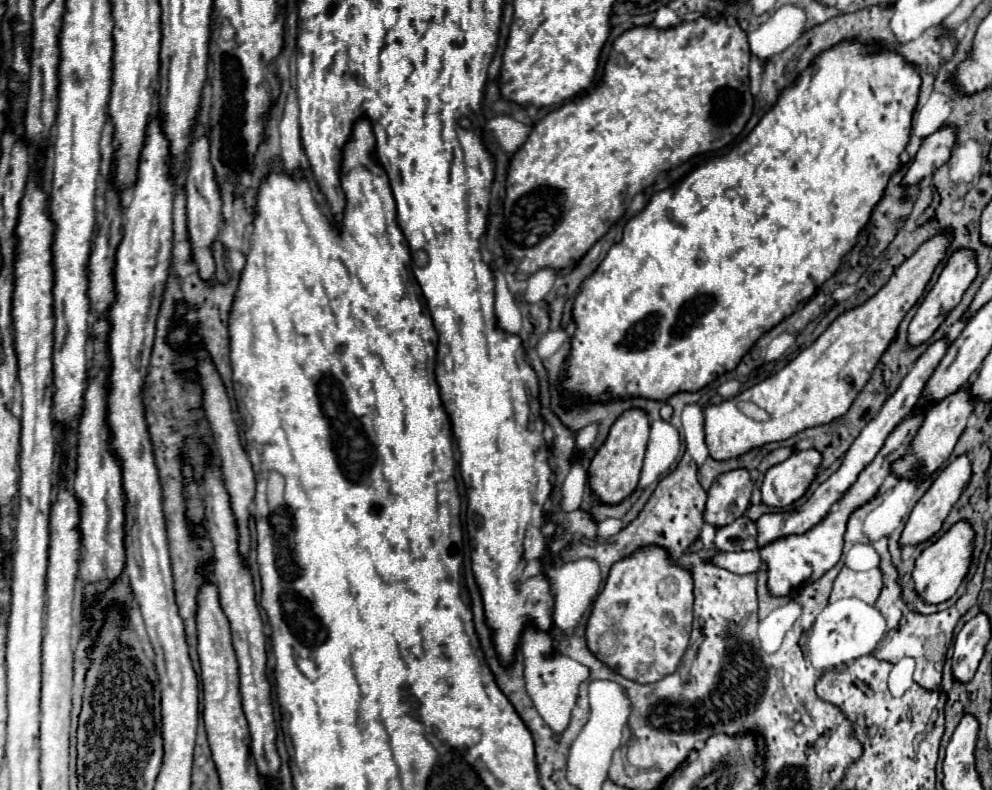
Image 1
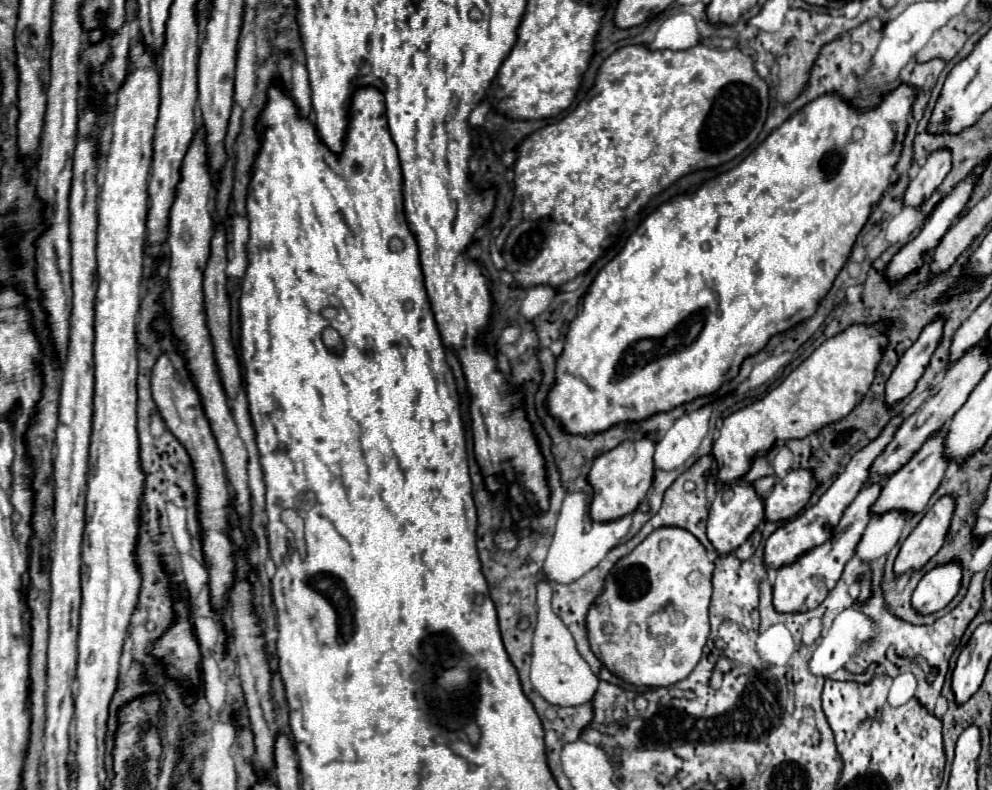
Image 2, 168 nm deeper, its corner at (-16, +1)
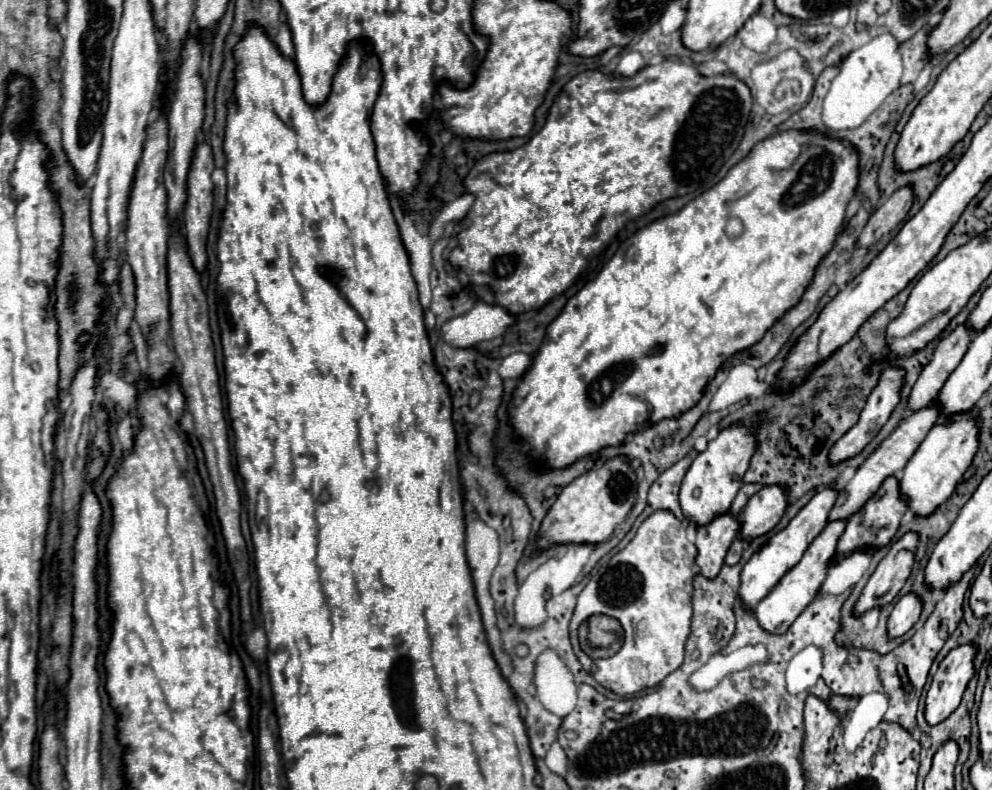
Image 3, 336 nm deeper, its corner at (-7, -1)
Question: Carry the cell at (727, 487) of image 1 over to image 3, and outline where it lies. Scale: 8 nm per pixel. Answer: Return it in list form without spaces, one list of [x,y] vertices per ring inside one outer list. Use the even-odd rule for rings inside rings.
[[[731,513],[719,515],[709,525],[697,529],[697,567],[707,579],[715,579],[723,567],[725,553],[739,533],[739,521]]]

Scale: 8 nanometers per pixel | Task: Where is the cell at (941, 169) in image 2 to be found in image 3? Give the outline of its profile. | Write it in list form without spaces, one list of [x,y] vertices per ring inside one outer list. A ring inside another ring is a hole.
[[[903,187],[899,191],[895,191],[881,207],[877,207],[873,211],[873,215],[869,217],[867,225],[863,227],[859,239],[857,239],[857,247],[863,249],[873,249],[875,243],[887,235],[889,231],[893,231],[907,215],[909,207],[913,203],[913,193],[911,187]]]

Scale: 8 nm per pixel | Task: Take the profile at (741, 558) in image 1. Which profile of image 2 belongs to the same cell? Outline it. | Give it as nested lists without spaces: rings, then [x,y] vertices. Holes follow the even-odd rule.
[[[660,527],[652,531],[634,551],[620,559],[606,577],[604,593],[588,611],[586,627],[594,655],[622,681],[638,687],[670,687],[690,675],[702,657],[710,633],[708,605],[712,595],[714,563],[708,551],[680,527]]]

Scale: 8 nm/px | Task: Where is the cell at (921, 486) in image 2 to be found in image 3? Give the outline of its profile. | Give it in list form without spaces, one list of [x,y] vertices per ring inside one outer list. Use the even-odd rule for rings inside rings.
[[[887,477],[883,481],[883,485],[879,487],[879,491],[861,507],[859,513],[855,513],[853,517],[847,519],[845,531],[837,541],[837,549],[835,549],[835,561],[841,561],[843,557],[859,551],[859,549],[867,549],[867,551],[877,551],[885,545],[889,545],[889,541],[893,539],[893,535],[899,529],[899,521],[907,511],[907,503],[903,503],[903,497],[899,495],[899,483],[895,477]]]

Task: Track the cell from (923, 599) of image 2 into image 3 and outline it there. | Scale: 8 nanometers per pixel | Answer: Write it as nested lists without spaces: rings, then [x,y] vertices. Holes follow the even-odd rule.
[[[915,595],[901,597],[889,615],[887,637],[895,639],[905,635],[913,627],[913,623],[919,619],[919,611],[921,611],[921,603],[919,599],[915,599]]]

